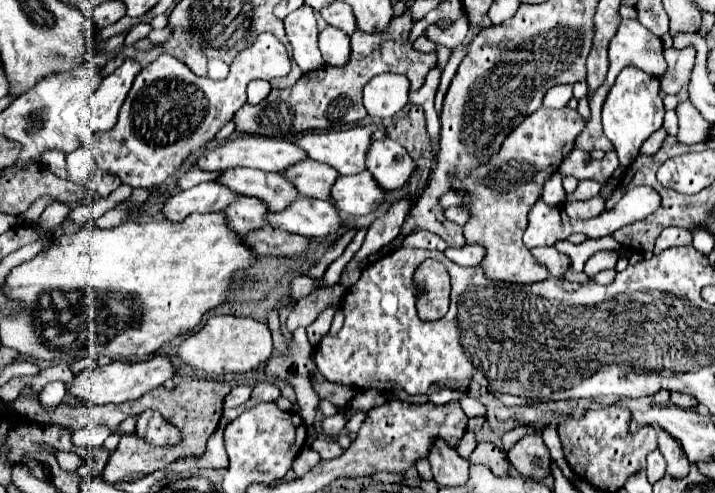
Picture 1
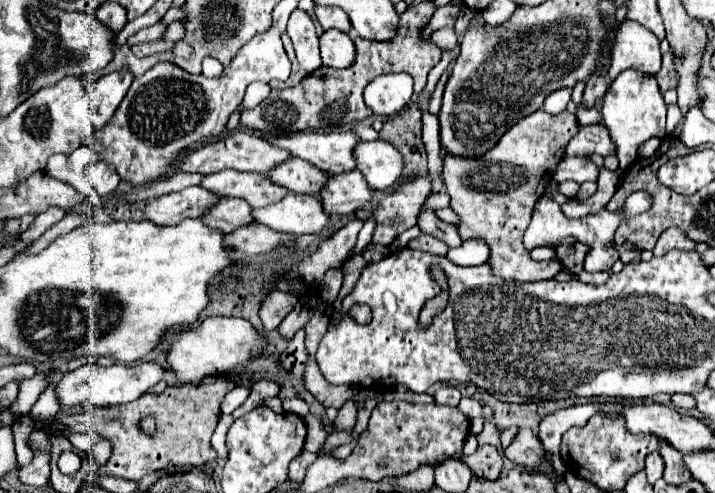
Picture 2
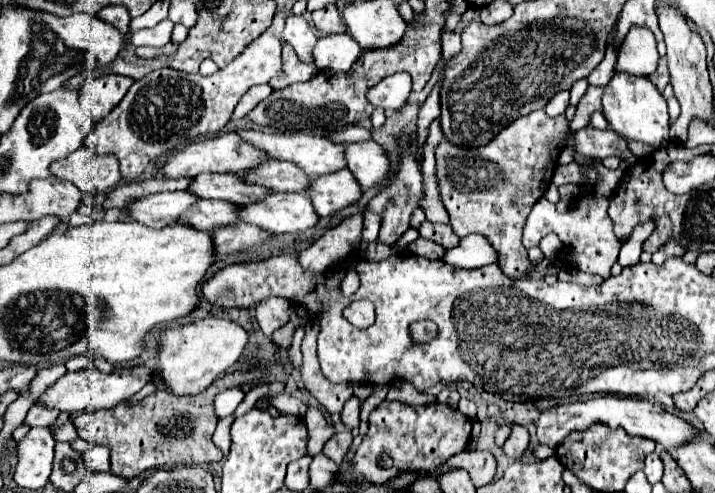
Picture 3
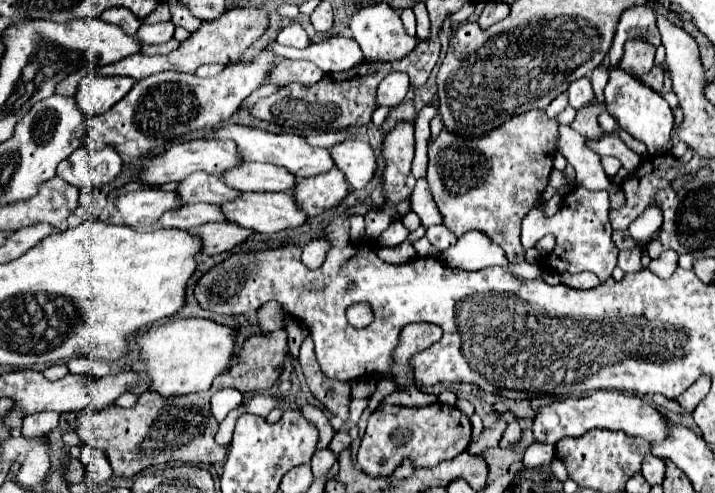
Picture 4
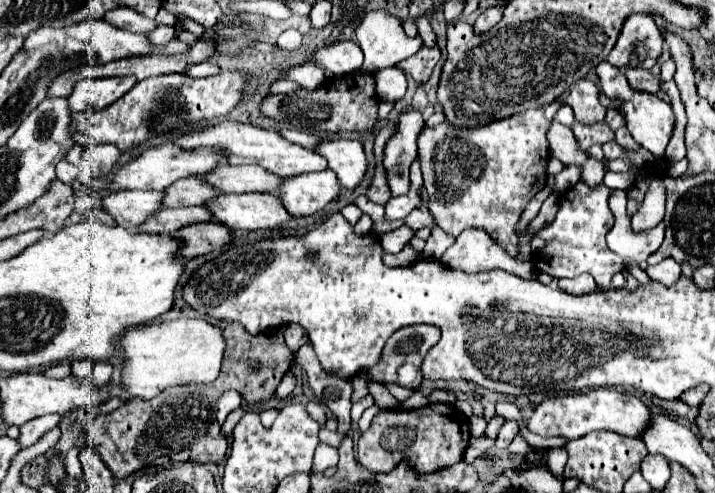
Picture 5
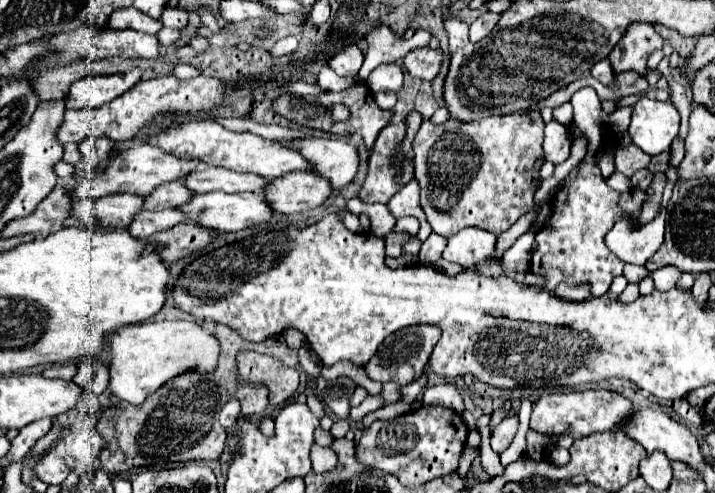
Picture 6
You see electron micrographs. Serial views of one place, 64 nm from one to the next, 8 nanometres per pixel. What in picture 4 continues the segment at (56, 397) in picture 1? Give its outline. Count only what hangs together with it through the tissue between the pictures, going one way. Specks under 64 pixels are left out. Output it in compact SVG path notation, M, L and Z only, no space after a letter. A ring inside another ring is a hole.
M36 412L36 414L28 414L28 416L24 418L22 434L24 434L26 438L38 436L38 434L48 434L52 428L56 428L58 416L60 416L60 414L56 414L56 412Z

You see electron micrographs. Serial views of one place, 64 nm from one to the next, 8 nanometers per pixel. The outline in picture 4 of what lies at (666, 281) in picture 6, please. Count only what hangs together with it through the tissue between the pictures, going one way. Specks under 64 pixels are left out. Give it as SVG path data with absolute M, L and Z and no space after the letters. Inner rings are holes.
M666 250L660 254L660 258L650 262L650 268L660 276L660 278L668 278L674 268L678 266L678 254L674 250Z

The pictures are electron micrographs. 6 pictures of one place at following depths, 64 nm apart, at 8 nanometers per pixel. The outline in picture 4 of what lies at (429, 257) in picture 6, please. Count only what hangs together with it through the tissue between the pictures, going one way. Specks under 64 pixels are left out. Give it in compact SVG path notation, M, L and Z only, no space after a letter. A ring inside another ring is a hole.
M430 226L430 228L426 228L426 238L428 238L440 252L448 250L448 248L454 246L456 240L458 240L452 232L448 232L446 226Z

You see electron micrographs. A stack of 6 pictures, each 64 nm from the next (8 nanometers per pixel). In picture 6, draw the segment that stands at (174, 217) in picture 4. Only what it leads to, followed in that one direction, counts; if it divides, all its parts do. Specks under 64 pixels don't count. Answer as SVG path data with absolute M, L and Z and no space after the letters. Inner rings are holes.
M170 208L170 210L160 210L160 212L142 212L132 226L128 226L128 232L136 238L148 238L156 232L162 232L162 230L168 230L180 222L184 222L186 216L180 214L178 208Z

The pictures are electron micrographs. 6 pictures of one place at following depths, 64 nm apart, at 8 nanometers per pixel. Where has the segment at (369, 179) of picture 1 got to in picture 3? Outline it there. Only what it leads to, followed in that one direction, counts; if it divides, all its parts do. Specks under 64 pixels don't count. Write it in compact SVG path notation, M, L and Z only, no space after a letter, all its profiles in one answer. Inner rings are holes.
M344 168L340 172L316 178L308 188L308 194L316 212L320 212L320 216L324 218L356 204L362 198L362 188L354 174Z

